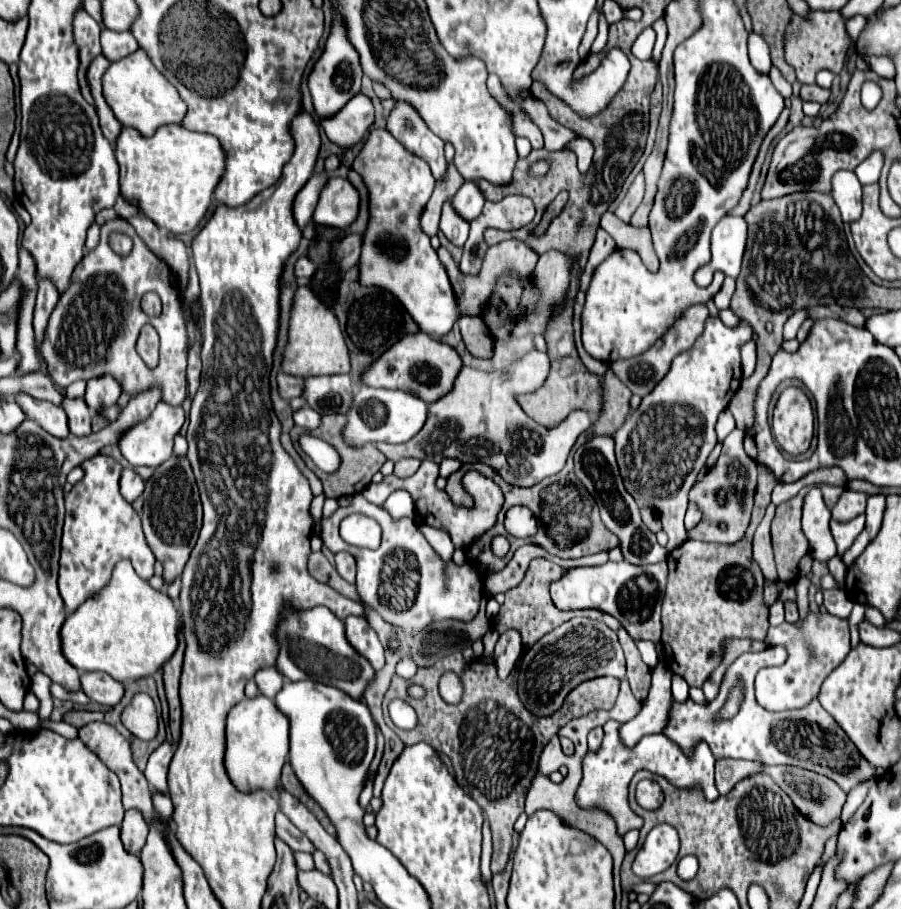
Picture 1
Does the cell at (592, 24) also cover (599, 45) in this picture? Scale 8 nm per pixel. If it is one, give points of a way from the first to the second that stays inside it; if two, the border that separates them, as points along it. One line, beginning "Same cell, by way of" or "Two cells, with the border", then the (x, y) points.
Two cells, with the border (588, 52), (589, 48), (592, 46), (592, 42), (595, 41), (598, 35), (599, 11)

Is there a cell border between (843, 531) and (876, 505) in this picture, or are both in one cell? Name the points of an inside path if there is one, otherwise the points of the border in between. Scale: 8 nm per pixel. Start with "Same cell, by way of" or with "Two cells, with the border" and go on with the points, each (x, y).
Two cells, with the border (842, 559), (845, 556), (846, 550), (850, 549), (854, 540), (864, 529), (865, 513)

